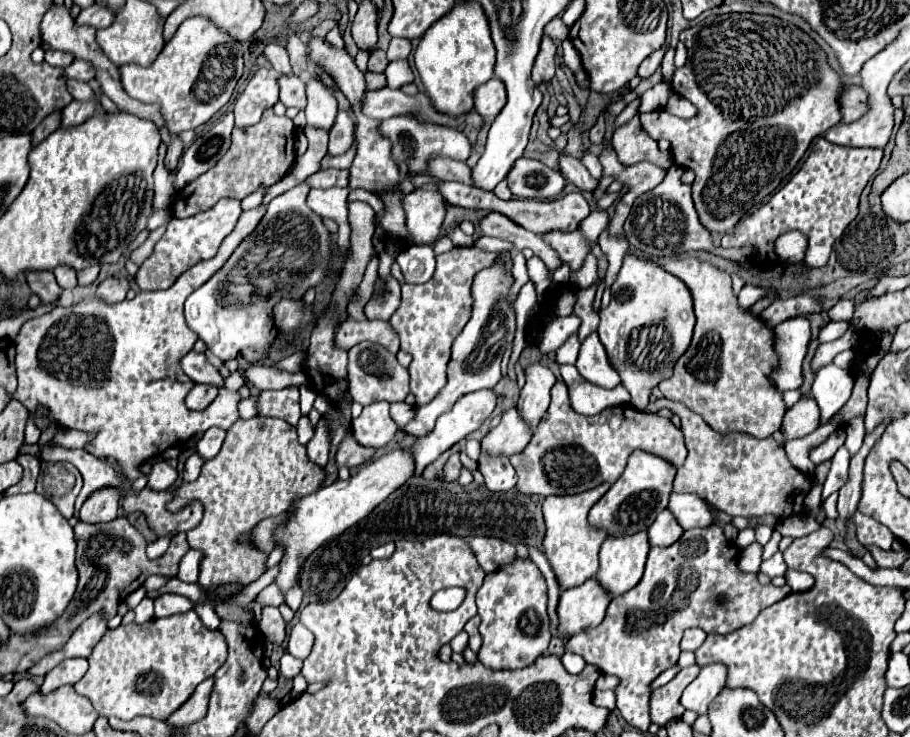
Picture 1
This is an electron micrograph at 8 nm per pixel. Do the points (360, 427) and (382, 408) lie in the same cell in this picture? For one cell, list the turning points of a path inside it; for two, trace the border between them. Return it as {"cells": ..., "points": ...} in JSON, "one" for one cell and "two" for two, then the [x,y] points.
{"cells":"one","points":[[372,429]]}

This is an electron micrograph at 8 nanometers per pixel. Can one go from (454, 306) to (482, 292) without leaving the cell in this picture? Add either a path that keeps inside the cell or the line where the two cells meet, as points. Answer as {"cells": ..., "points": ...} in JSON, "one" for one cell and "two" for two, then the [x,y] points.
{"cells":"two","points":[[445,385],[451,346],[472,316],[472,305],[474,302],[472,285],[475,276],[482,269],[495,265],[496,261],[501,258],[501,254]]}

